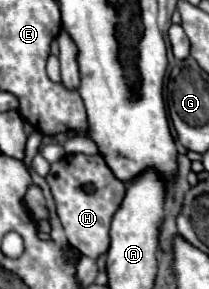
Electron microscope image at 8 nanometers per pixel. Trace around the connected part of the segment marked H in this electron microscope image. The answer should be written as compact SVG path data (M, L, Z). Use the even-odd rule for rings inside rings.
M86 154L64 156L60 162L54 162L50 166L46 182L50 184L50 190L52 190L52 196L56 202L56 214L66 230L70 244L82 256L96 260L110 246L110 238L108 238L110 222L124 198L126 184L122 180L114 178L114 172L106 166L106 162L100 154L96 154L96 156L86 156ZM84 184L92 184L94 192L92 194L84 192L80 188Z

